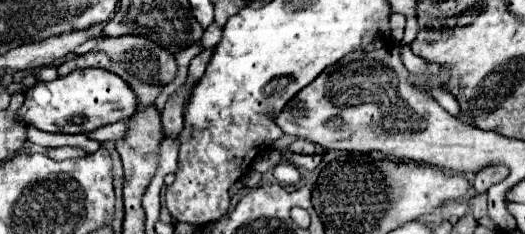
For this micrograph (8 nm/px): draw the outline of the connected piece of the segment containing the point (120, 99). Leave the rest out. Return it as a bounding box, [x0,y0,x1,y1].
[18,68,138,134]

